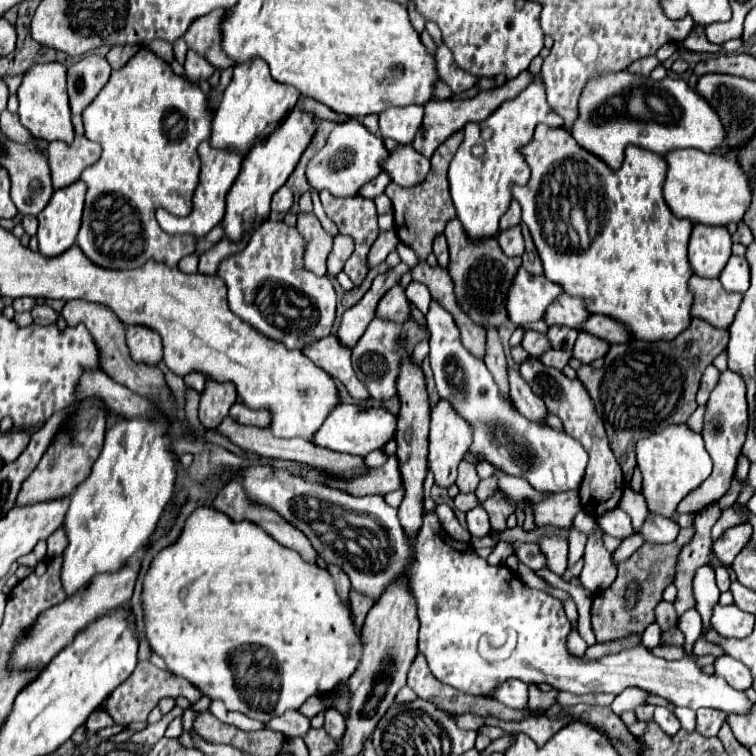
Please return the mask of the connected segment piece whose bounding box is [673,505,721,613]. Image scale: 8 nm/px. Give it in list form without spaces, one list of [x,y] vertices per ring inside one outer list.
[[[719,505],[707,507],[707,511],[701,511],[695,515],[695,539],[683,547],[679,553],[679,567],[677,567],[677,577],[675,577],[675,587],[677,587],[677,599],[675,599],[675,609],[677,613],[685,613],[687,609],[695,607],[695,597],[693,597],[693,577],[699,567],[711,565],[711,551],[713,551],[713,539],[711,539],[711,527],[715,525],[715,519],[719,519],[721,509]]]

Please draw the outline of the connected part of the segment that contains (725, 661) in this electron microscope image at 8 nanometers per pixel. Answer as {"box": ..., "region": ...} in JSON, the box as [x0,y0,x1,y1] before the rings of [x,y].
{"box":[715,655,753,691],"region":[[[729,655],[717,657],[717,661],[715,661],[715,675],[723,677],[737,691],[747,691],[753,685],[751,671],[741,661],[737,661],[737,659],[729,657]]]}

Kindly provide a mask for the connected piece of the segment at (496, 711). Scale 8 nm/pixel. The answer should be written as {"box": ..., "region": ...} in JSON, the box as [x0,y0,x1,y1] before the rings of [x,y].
{"box":[407,653,531,721],"region":[[[419,653],[411,665],[411,671],[407,675],[407,687],[411,687],[419,699],[435,703],[439,709],[451,713],[451,715],[461,715],[461,713],[475,713],[475,715],[493,715],[505,721],[519,721],[526,717],[531,717],[531,711],[509,709],[503,703],[489,699],[489,697],[471,697],[463,695],[443,683],[439,683],[429,667],[423,655]]]}

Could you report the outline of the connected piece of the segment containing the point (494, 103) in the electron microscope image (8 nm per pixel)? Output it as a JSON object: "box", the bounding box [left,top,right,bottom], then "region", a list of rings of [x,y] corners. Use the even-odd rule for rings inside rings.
{"box":[413,71,533,159],"region":[[[525,71],[523,75],[507,81],[505,85],[497,87],[497,89],[491,89],[491,91],[481,91],[477,97],[473,99],[451,99],[451,101],[433,101],[433,103],[427,103],[425,105],[425,117],[423,117],[423,123],[413,139],[413,147],[415,151],[419,151],[423,157],[431,159],[431,155],[435,153],[435,149],[445,141],[449,139],[455,131],[461,131],[467,123],[479,123],[483,119],[487,119],[487,115],[491,115],[503,101],[515,97],[515,93],[519,93],[519,89],[527,87],[527,83],[533,81],[533,75],[529,71]]]}

